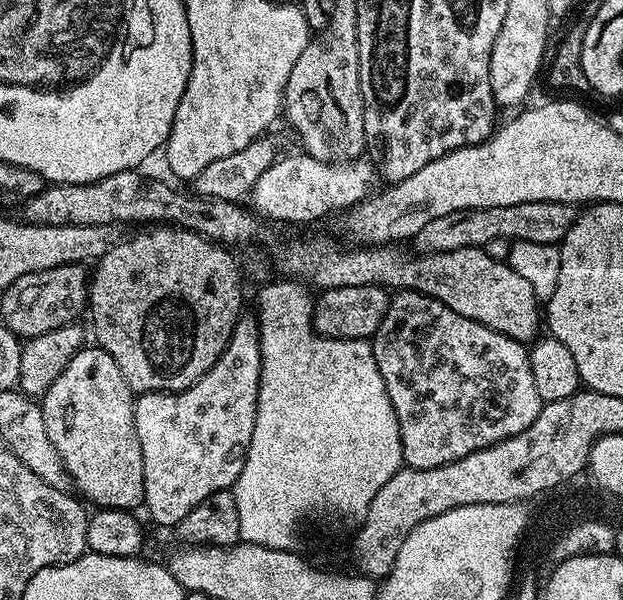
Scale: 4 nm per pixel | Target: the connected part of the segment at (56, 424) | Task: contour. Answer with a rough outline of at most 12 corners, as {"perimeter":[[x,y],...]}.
{"perimeter":[[87,345],[40,405],[87,503],[145,503],[135,391]]}

